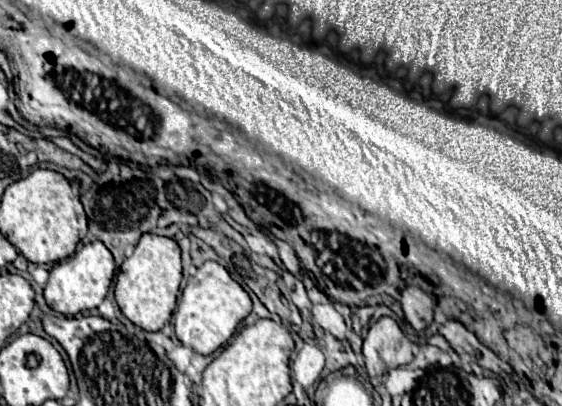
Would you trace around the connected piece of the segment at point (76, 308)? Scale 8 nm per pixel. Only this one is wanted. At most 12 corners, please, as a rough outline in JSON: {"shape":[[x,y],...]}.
{"shape":[[102,241],[50,269],[48,307],[76,315],[98,307],[114,277]]}

